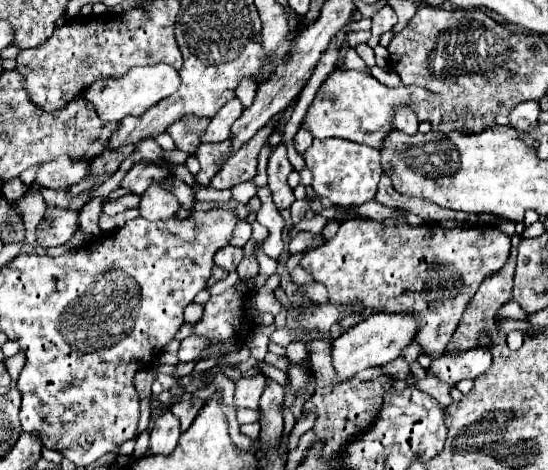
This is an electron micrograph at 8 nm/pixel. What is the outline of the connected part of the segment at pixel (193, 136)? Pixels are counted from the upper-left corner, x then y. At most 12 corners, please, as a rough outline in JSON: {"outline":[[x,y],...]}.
{"outline":[[185,115],[169,127],[177,149],[193,155],[211,119]]}

